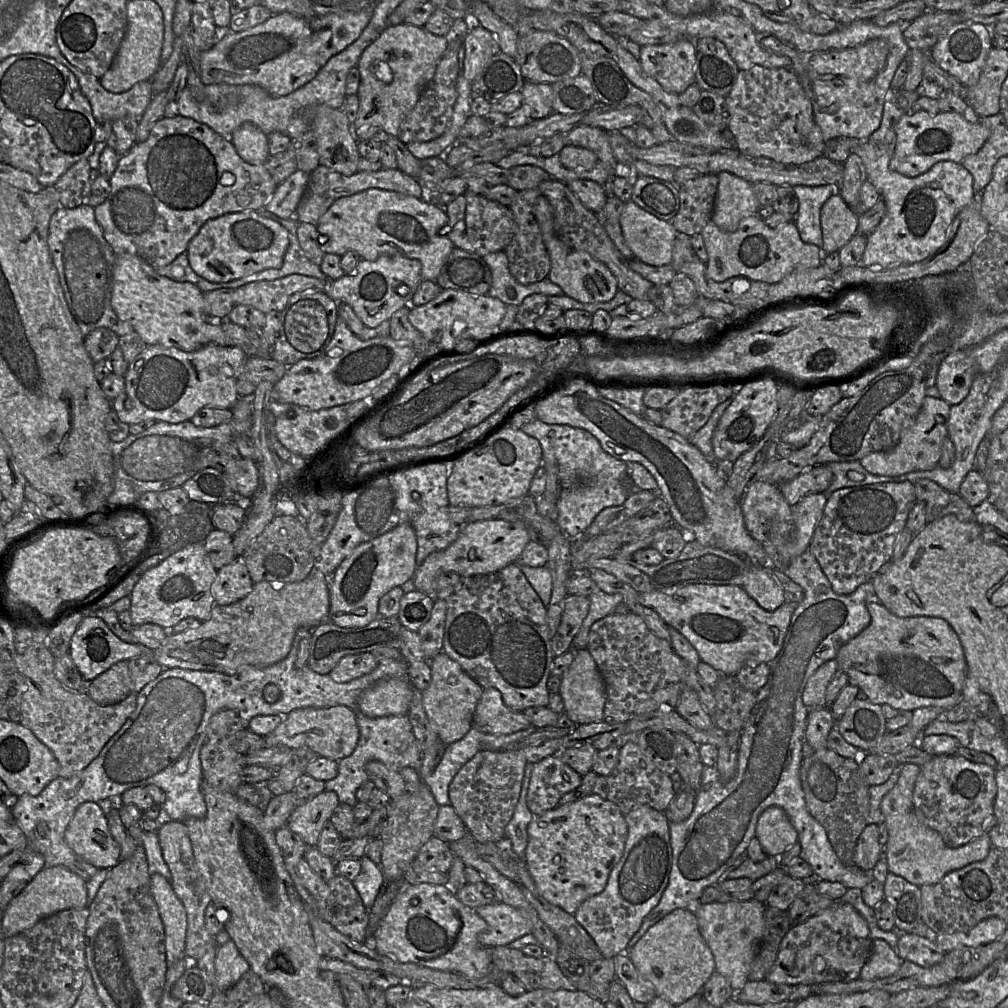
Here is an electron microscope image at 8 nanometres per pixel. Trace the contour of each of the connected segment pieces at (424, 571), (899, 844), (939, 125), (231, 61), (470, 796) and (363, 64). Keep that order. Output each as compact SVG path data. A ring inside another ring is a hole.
M482 520L467 522L461 527L458 538L446 549L428 555L414 573L417 590L436 600L436 580L445 572L455 572L461 577L486 575L516 563L526 545L531 541L521 522L506 520Z
M917 764L902 765L897 782L881 801L883 821L888 829L886 844L888 870L919 887L924 884L936 884L947 873L984 860L992 848L988 834L975 838L965 845L950 847L937 831L918 819L913 806L913 791L920 770L921 766Z
M958 113L906 114L896 125L896 143L890 168L904 176L917 177L940 161L961 163L966 156L979 151L989 134L988 128L979 123L972 123Z
M376 3L355 13L333 13L305 19L291 13L272 15L267 21L242 32L226 30L216 44L200 53L204 85L253 84L273 96L285 96L312 80L334 55L352 44L368 25Z
M522 749L480 751L467 763L465 763L454 776L449 785L450 805L461 818L468 830L468 833L475 841L481 843L497 843L502 838L506 837L505 827L511 820L517 805L526 764L527 760Z
M406 23L388 25L362 52L356 65L360 74L357 92L359 109L352 126L353 133L378 126L389 136L397 137L401 123L434 77L437 64L447 46L444 36L436 36L424 27Z

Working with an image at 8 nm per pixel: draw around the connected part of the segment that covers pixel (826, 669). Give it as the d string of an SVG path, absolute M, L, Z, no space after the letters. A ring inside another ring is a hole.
M831 659L822 664L808 679L802 695L803 703L807 708L826 707L826 689L837 669L837 661Z

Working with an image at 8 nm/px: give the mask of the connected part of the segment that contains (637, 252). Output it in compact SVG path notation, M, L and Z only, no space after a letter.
M630 200L625 203L620 225L635 258L651 266L671 264L678 232L670 222L657 218Z

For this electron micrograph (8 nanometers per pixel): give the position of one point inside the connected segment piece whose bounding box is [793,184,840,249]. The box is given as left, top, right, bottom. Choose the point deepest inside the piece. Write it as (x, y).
(811, 199)

